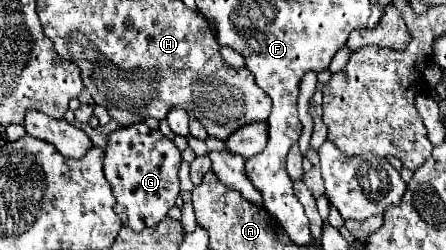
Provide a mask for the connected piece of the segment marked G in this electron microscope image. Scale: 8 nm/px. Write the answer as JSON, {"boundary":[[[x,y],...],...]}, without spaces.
{"boundary":[[[132,124],[110,134],[104,172],[116,196],[114,212],[124,226],[132,228],[134,232],[142,232],[144,228],[156,226],[166,218],[168,210],[180,196],[178,168],[180,150],[160,130],[152,130],[146,124]]]}

